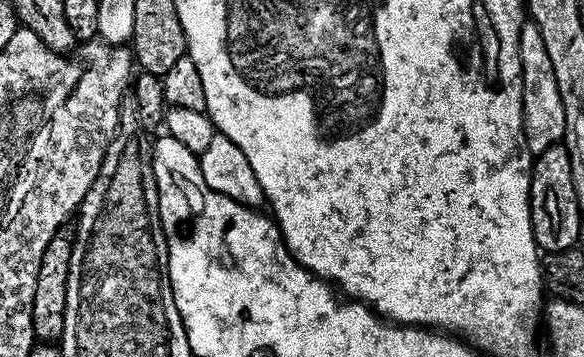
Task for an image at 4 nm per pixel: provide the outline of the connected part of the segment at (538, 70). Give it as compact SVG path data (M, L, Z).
M533 22L523 23L520 30L520 66L522 67L522 129L531 154L548 150L548 146L563 143L565 134L564 105L548 58L540 30Z

